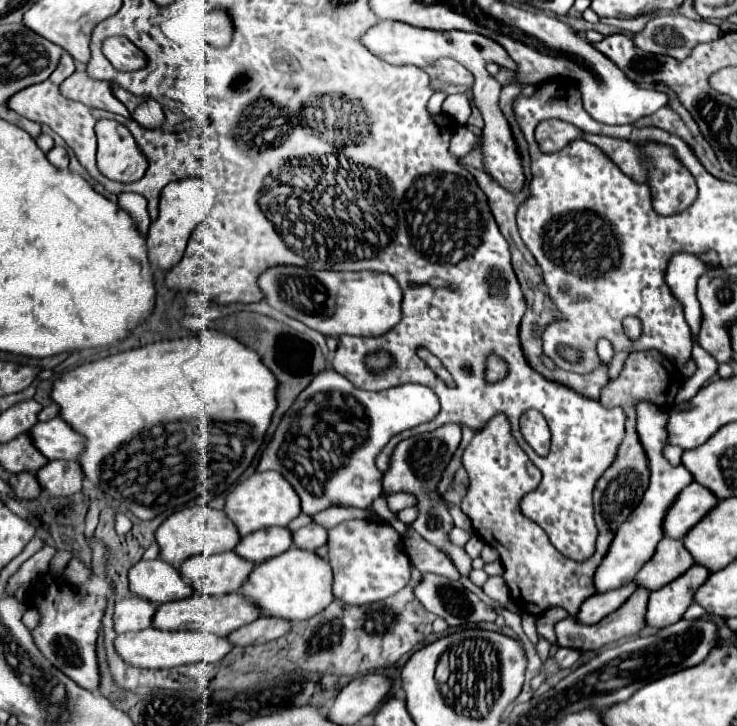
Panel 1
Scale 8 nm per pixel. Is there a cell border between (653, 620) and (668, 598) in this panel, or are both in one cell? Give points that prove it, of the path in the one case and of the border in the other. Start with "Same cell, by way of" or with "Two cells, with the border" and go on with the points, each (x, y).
Same cell, by way of (664, 609)

